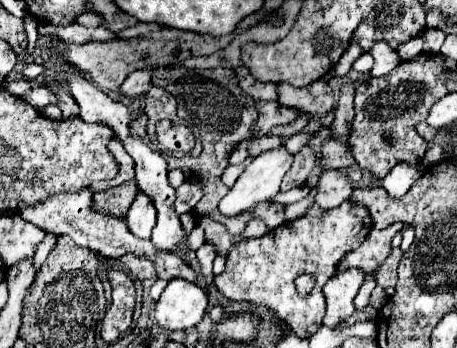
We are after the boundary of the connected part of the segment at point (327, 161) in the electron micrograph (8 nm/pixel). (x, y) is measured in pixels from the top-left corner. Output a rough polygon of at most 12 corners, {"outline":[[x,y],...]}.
{"outline":[[327,138],[319,150],[319,170],[353,166],[345,142]]}

